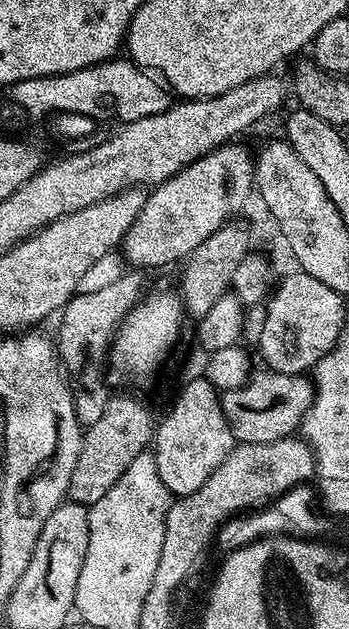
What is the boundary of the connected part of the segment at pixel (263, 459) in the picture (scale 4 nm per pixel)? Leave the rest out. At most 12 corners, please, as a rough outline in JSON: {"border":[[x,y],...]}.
{"border":[[300,437],[237,443],[195,493],[172,500],[143,605],[215,531],[314,478]]}

